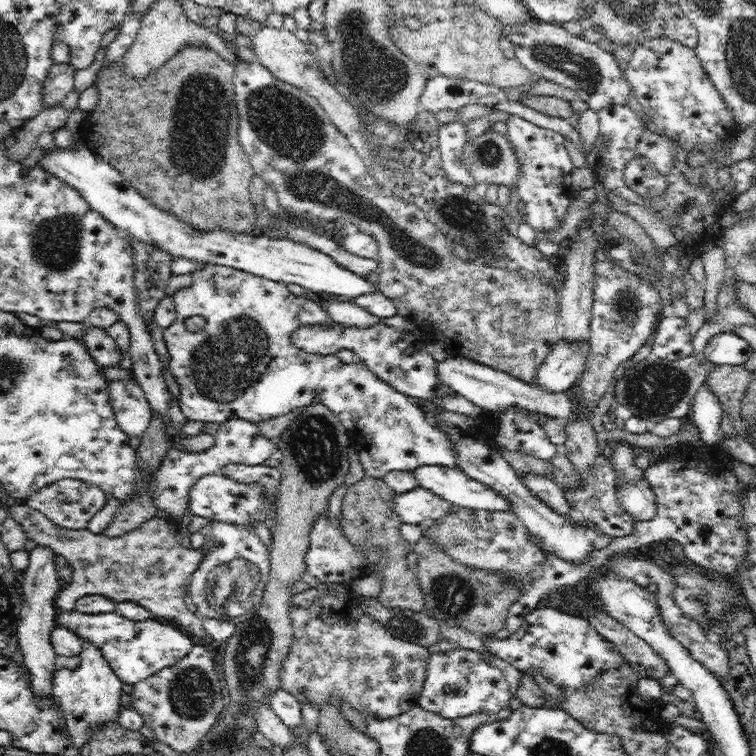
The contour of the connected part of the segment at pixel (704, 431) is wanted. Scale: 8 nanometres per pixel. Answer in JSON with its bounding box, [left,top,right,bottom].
[690,381,724,446]

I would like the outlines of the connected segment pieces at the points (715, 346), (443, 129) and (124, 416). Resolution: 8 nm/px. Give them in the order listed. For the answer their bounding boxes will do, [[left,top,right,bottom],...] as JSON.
[[704,332,754,366],[438,120,476,187],[107,377,152,438]]

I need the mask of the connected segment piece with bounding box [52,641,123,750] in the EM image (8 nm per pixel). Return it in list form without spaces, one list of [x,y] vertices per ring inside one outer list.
[[[84,641],[80,656],[79,667],[73,670],[65,667],[55,669],[54,676],[52,676],[53,697],[65,713],[68,733],[70,733],[74,747],[79,750],[86,744],[91,728],[102,726],[106,722],[118,722],[123,694],[123,683],[116,677],[108,661],[102,657],[102,651],[94,646],[94,643]]]

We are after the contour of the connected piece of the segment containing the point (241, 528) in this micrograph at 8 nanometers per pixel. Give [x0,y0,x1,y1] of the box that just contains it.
[188,521,270,625]

